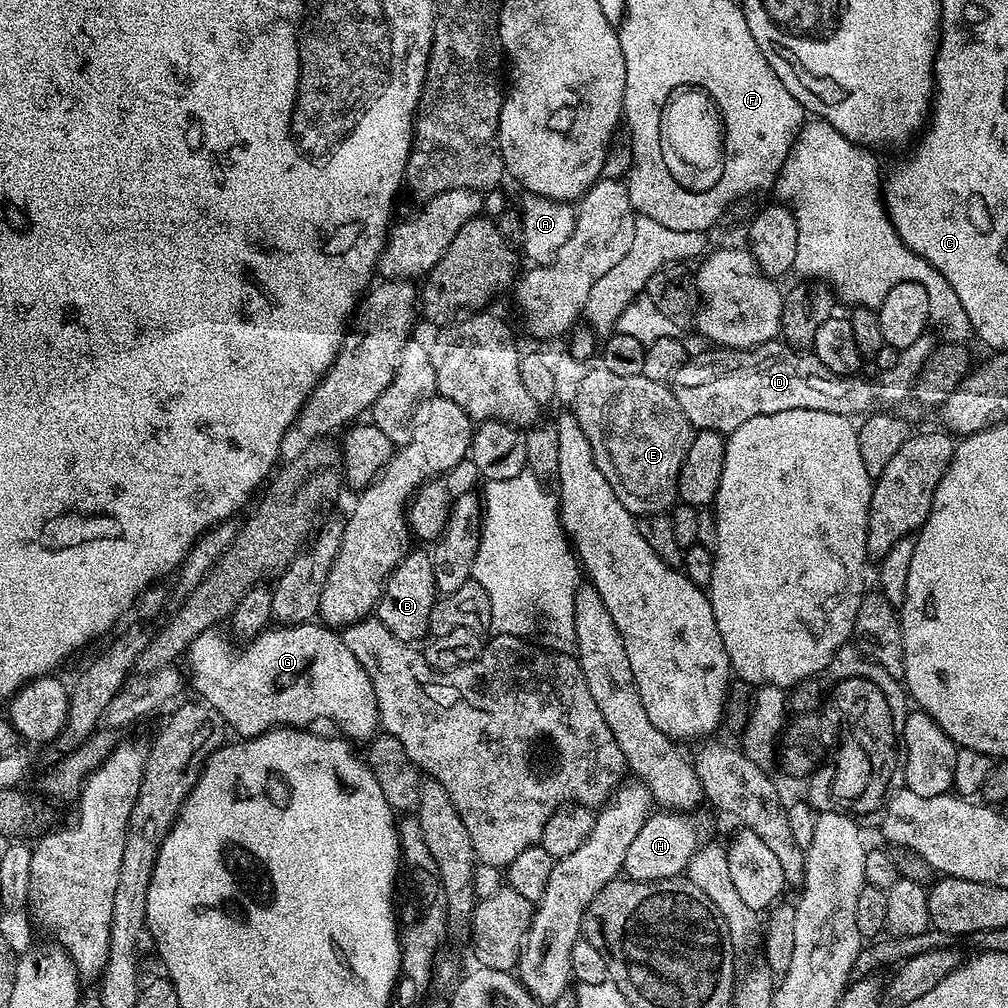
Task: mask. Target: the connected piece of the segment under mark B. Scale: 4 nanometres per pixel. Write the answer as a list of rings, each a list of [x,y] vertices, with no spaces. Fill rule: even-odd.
[[[410,550],[384,583],[384,592],[376,603],[374,616],[382,622],[382,626],[386,626],[386,630],[390,630],[390,634],[394,634],[394,638],[405,642],[420,642],[429,635],[430,610],[437,599],[431,555],[427,551]]]

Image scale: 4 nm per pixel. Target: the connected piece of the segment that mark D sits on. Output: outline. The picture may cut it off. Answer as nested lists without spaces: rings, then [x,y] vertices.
[[[779,339],[747,349],[719,346],[705,349],[698,354],[693,353],[672,379],[678,406],[682,406],[682,414],[686,414],[693,429],[701,432],[731,434],[738,430],[738,426],[742,426],[742,422],[750,422],[750,418],[782,413],[785,410],[821,410],[854,418],[869,413],[874,402],[877,403],[878,400],[875,385],[871,385],[863,376],[838,376],[827,370],[815,354],[791,348]]]

